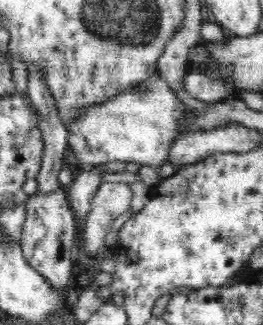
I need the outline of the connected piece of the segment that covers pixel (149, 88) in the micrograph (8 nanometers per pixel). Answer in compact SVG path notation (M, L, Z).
M156 72L136 87L121 92L115 99L85 108L79 118L65 124L69 131L71 159L85 168L113 160L159 168L167 164L171 142L186 135L185 120L195 118L193 113L185 111L185 105Z

